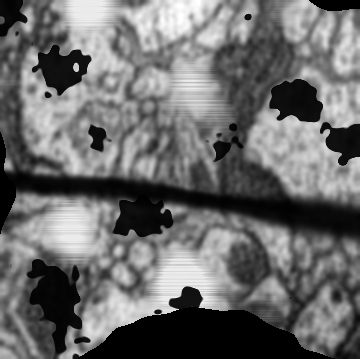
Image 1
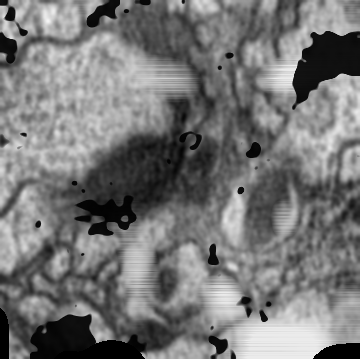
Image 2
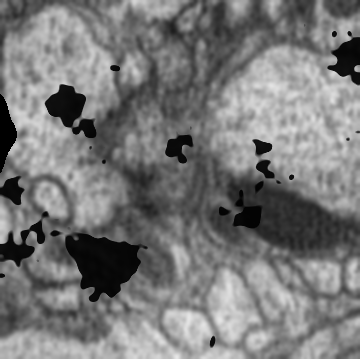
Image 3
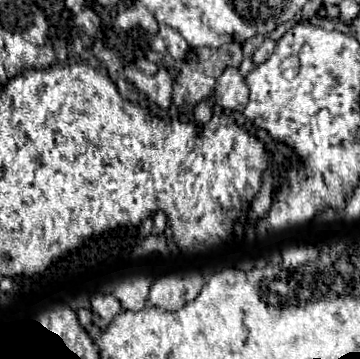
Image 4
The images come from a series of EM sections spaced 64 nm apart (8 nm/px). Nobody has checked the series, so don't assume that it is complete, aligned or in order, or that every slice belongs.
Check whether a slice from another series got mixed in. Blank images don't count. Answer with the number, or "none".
none

